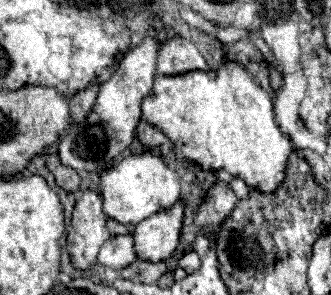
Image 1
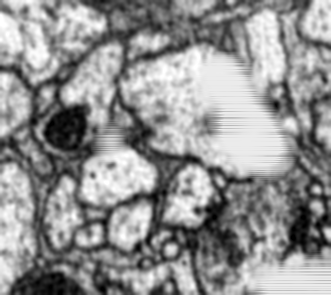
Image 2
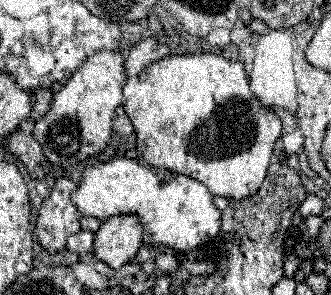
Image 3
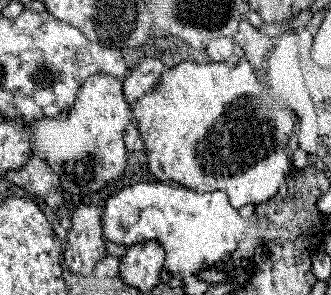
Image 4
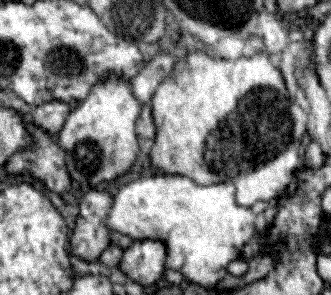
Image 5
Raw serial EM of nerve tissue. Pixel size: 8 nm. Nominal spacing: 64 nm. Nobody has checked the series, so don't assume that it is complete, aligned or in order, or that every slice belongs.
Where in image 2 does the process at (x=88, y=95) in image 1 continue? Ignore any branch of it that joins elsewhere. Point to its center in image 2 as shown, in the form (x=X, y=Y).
(x=46, y=97)

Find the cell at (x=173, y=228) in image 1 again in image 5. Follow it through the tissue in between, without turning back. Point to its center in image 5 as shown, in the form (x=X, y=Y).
(x=145, y=261)

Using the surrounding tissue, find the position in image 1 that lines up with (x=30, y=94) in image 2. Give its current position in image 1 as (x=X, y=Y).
(x=55, y=110)

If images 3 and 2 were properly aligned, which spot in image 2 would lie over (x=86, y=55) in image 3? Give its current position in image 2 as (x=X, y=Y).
(x=81, y=50)

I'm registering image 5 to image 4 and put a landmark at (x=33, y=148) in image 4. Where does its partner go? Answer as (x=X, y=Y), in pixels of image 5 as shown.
(x=44, y=132)

